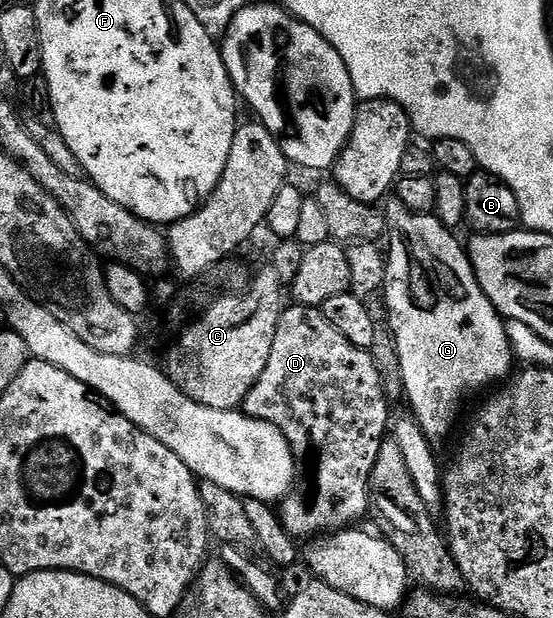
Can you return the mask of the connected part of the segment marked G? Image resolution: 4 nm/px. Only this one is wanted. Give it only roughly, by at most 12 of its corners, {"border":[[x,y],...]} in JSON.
{"border":[[389,199],[382,295],[429,440],[509,377],[465,245]]}

